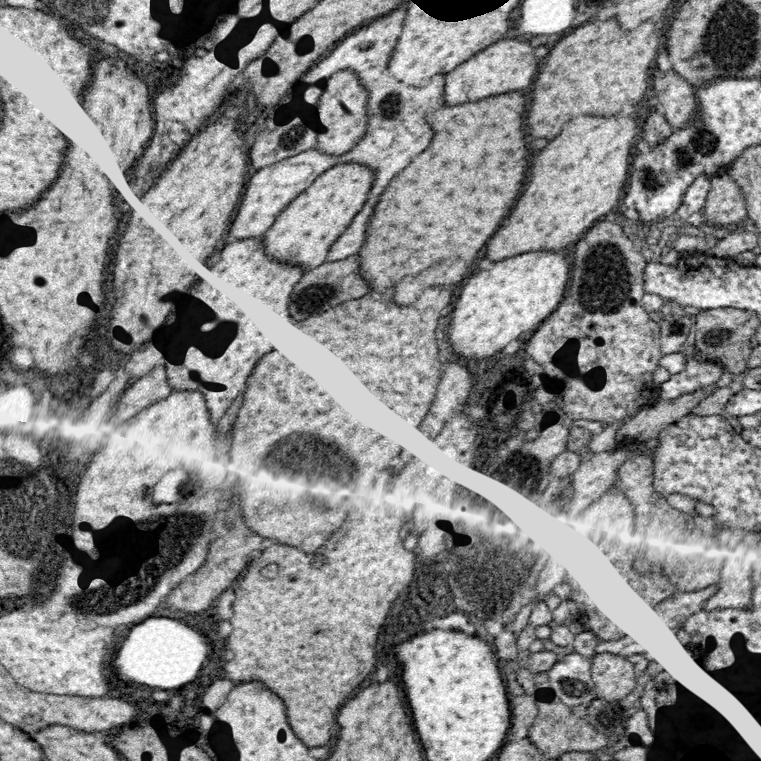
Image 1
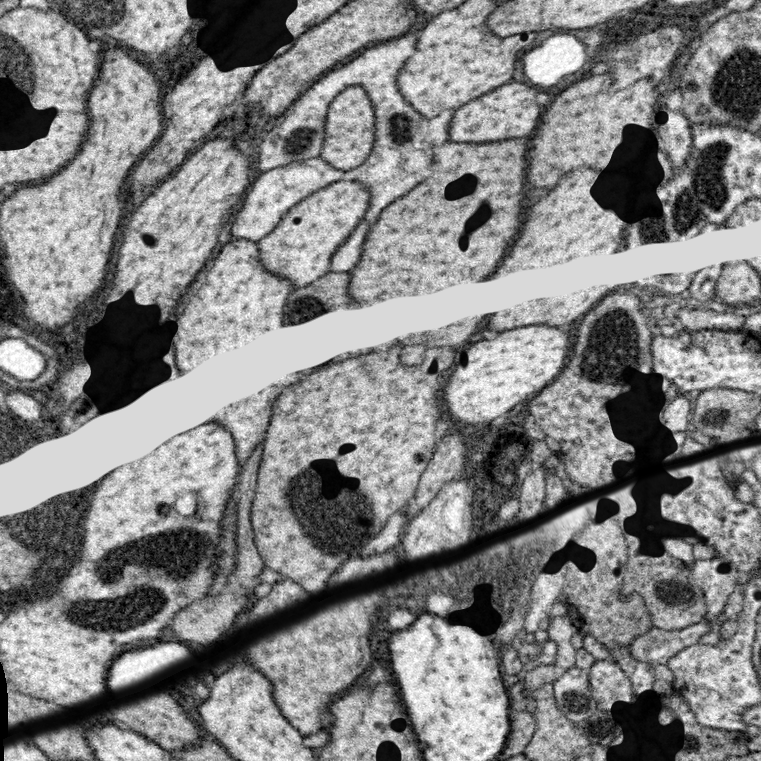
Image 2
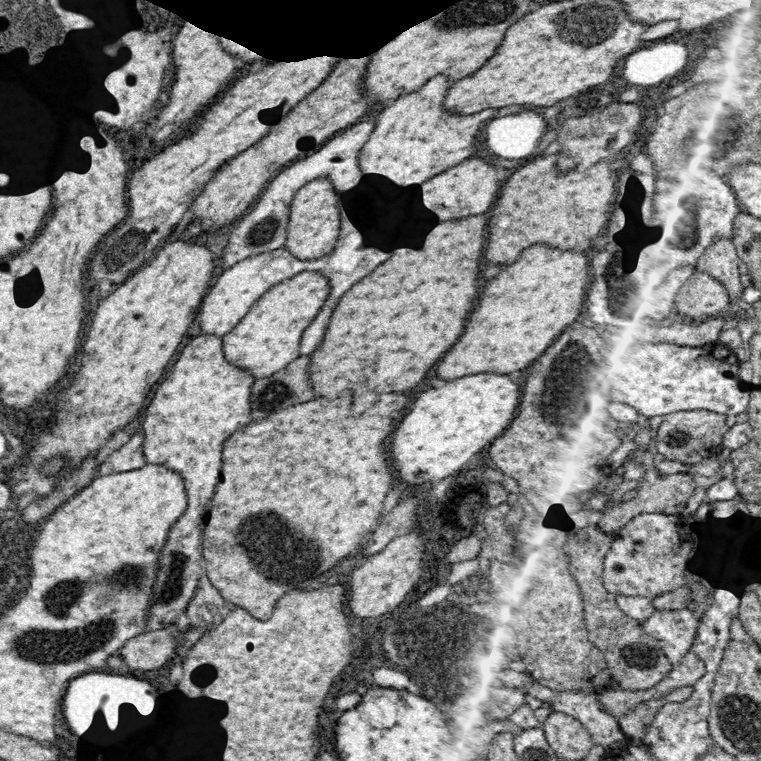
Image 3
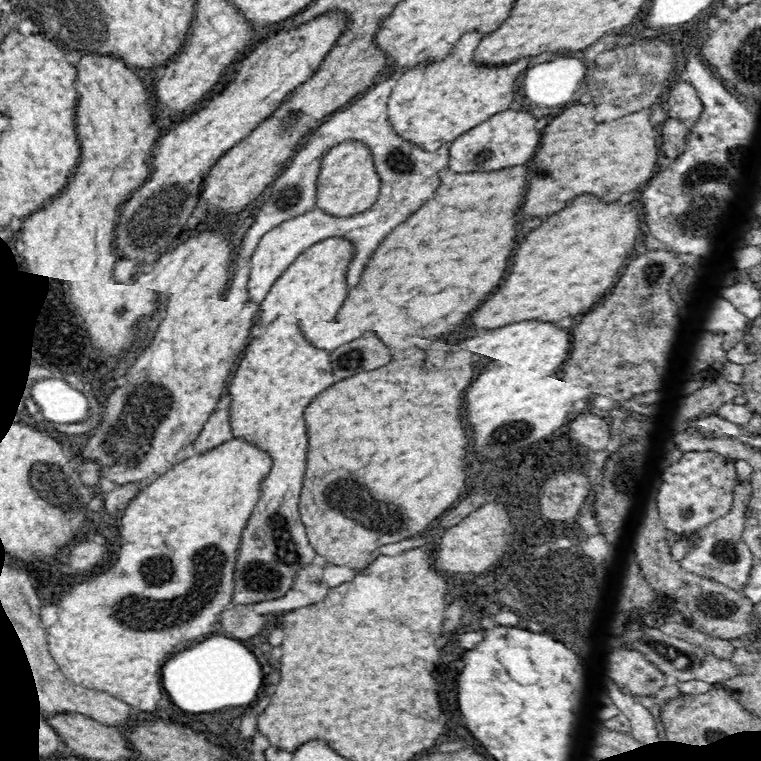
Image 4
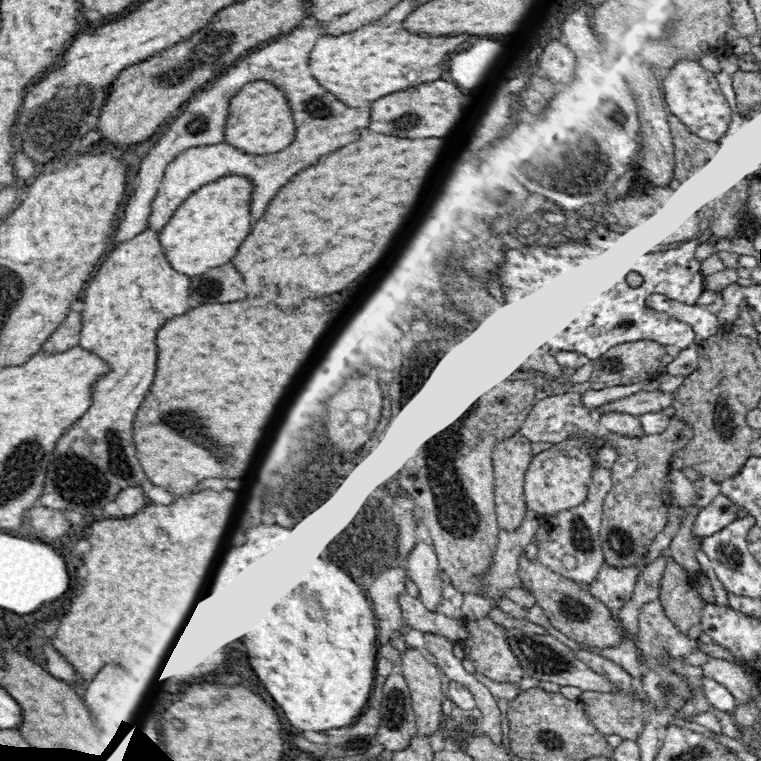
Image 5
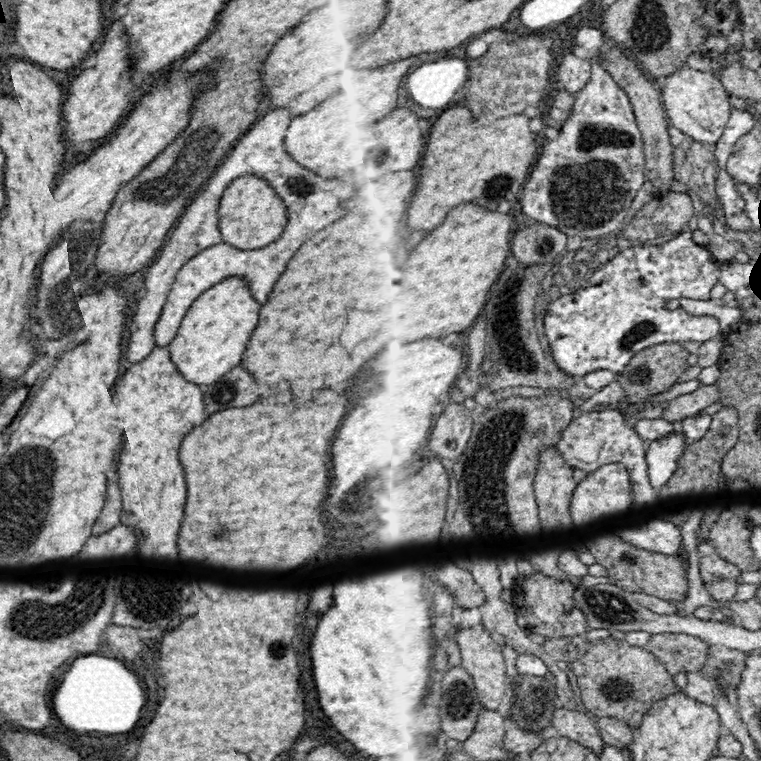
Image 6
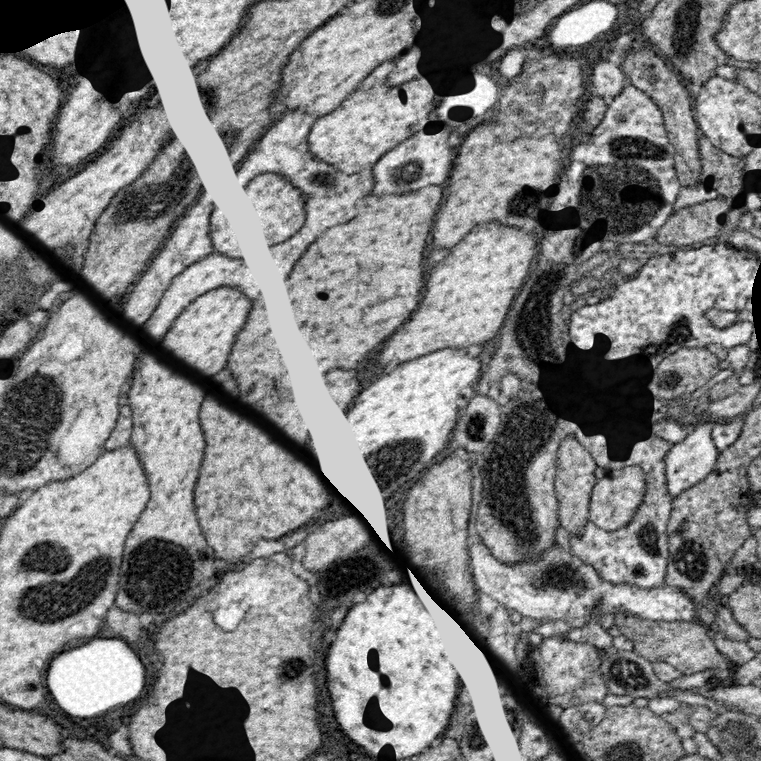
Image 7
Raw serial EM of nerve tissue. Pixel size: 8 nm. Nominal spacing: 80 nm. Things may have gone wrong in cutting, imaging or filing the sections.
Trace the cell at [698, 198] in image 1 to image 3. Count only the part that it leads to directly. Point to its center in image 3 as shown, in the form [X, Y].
[658, 307]

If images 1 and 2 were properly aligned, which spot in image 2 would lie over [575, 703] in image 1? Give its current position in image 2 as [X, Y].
[575, 716]

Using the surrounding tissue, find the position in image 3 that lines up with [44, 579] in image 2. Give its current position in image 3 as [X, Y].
[0, 612]

